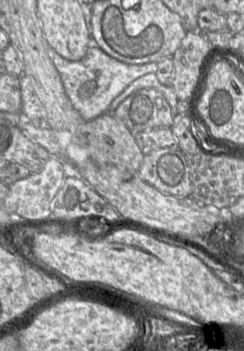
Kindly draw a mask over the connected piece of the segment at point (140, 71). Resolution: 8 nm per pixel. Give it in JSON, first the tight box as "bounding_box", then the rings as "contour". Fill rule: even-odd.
{"bounding_box":[48,44,157,121],"contour":[[[91,44],[85,57],[79,61],[70,61],[60,56],[50,46],[48,56],[58,71],[67,97],[84,121],[91,121],[108,112],[114,98],[121,94],[134,80],[156,73],[157,63],[126,64],[108,54],[97,45]]]}

